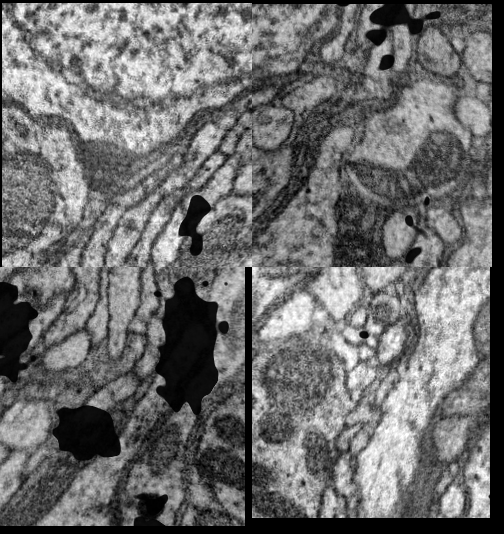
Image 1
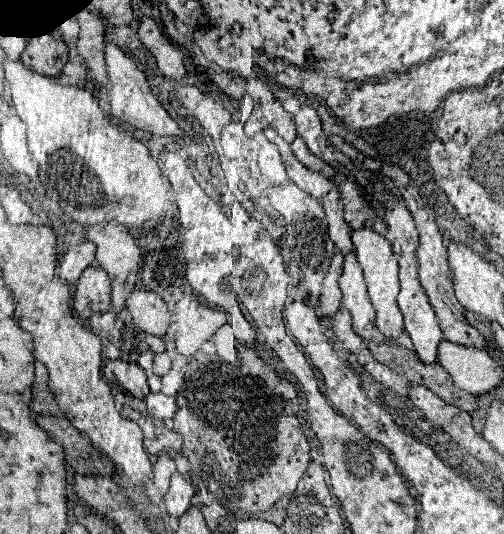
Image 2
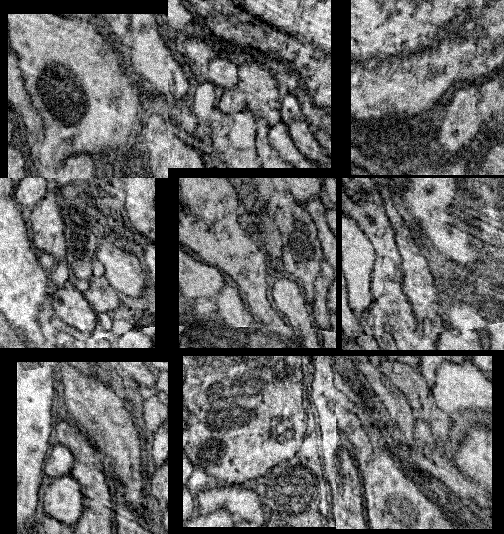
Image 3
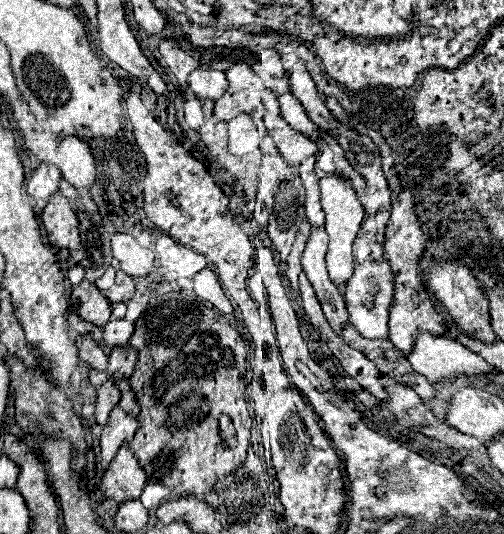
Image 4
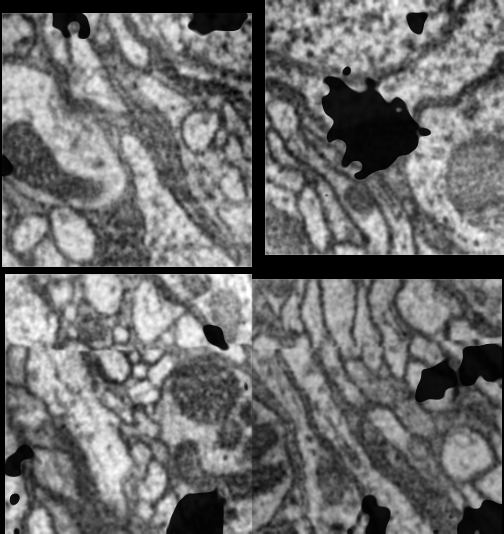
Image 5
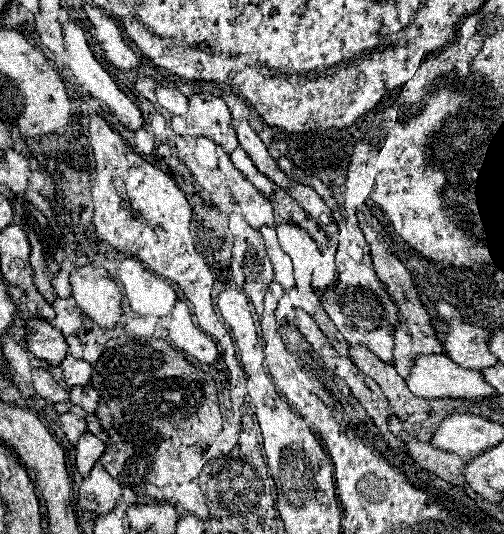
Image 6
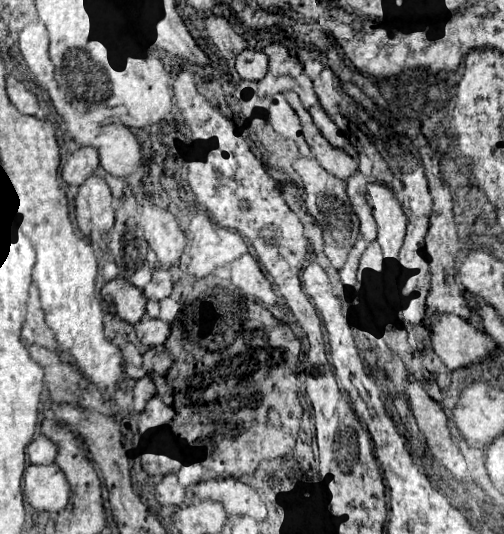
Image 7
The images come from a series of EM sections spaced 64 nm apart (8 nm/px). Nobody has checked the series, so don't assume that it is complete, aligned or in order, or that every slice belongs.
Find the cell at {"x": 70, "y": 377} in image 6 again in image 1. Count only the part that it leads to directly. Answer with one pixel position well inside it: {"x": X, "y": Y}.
{"x": 361, "y": 375}

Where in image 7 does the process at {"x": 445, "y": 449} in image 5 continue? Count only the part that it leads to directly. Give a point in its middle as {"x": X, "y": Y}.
{"x": 483, "y": 413}

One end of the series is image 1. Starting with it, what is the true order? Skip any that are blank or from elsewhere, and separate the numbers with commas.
1, 5, 2, 7, 4, 3, 6

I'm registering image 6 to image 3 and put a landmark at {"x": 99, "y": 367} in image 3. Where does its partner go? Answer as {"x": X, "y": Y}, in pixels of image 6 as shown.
{"x": 14, "y": 388}

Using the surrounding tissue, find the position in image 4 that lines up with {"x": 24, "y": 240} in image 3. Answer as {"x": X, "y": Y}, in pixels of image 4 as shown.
{"x": 39, "y": 241}

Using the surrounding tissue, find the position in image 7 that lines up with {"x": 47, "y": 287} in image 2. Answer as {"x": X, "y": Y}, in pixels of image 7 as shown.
{"x": 47, "y": 187}

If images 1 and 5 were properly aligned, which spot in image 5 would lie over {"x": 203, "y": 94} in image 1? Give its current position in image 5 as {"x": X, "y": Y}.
{"x": 285, "y": 65}

